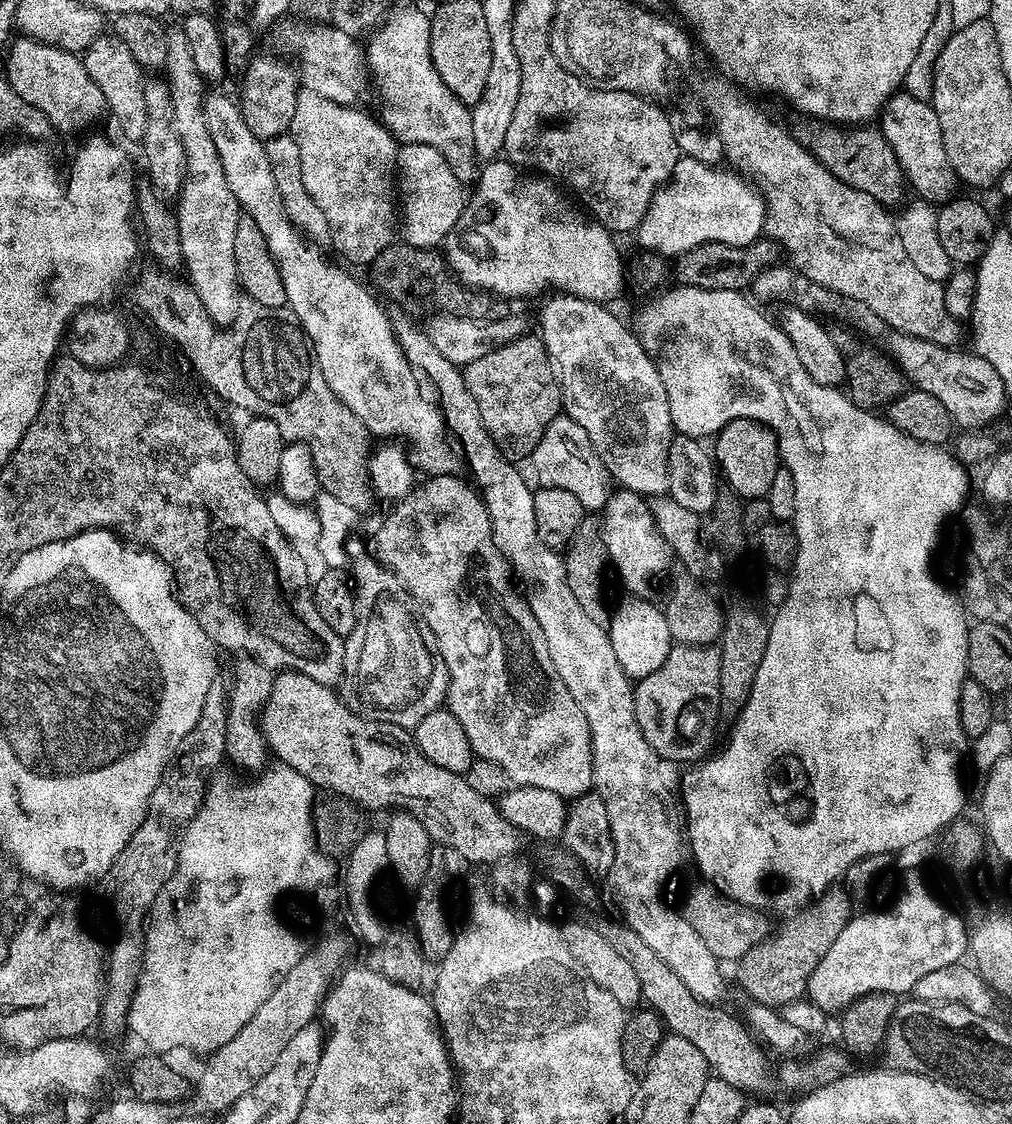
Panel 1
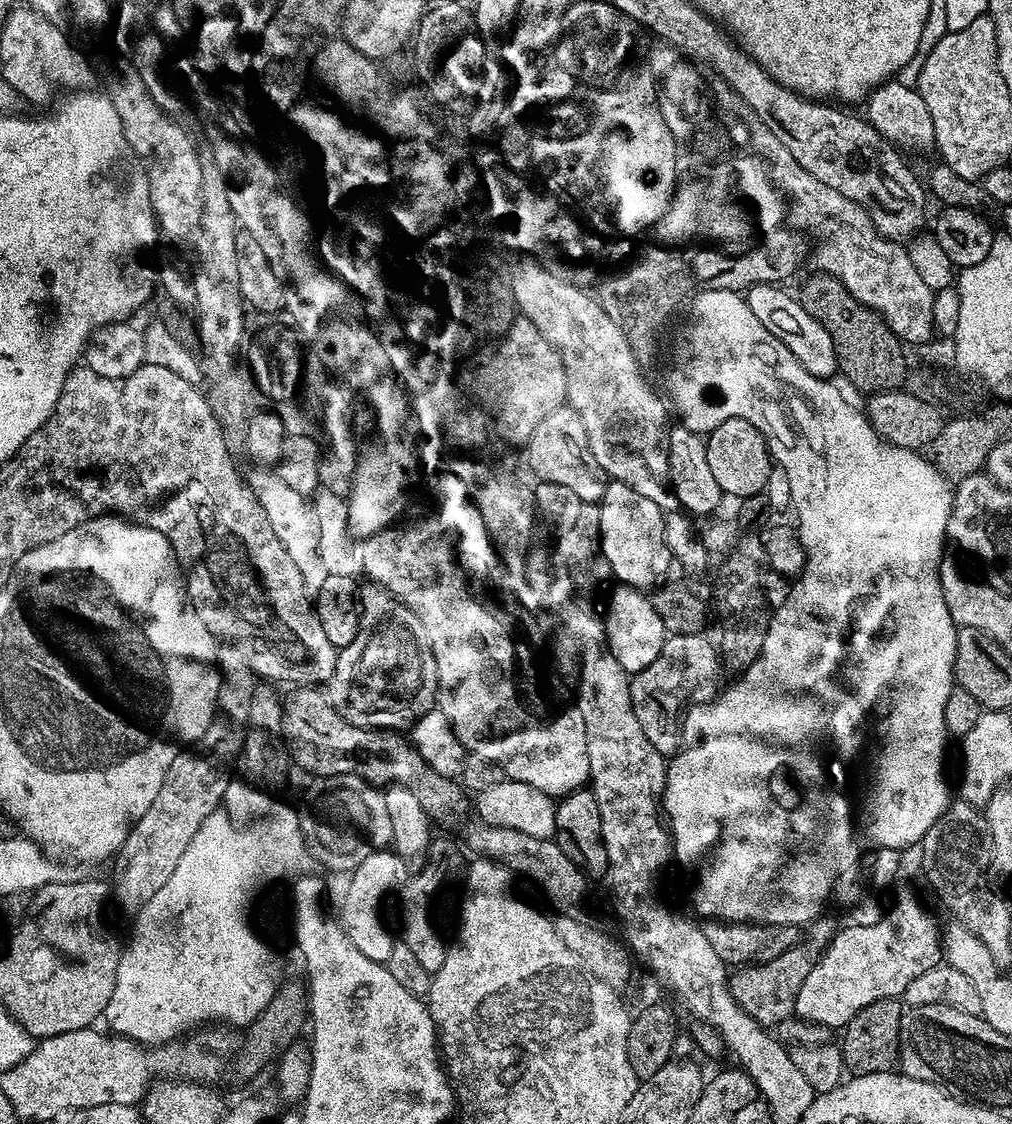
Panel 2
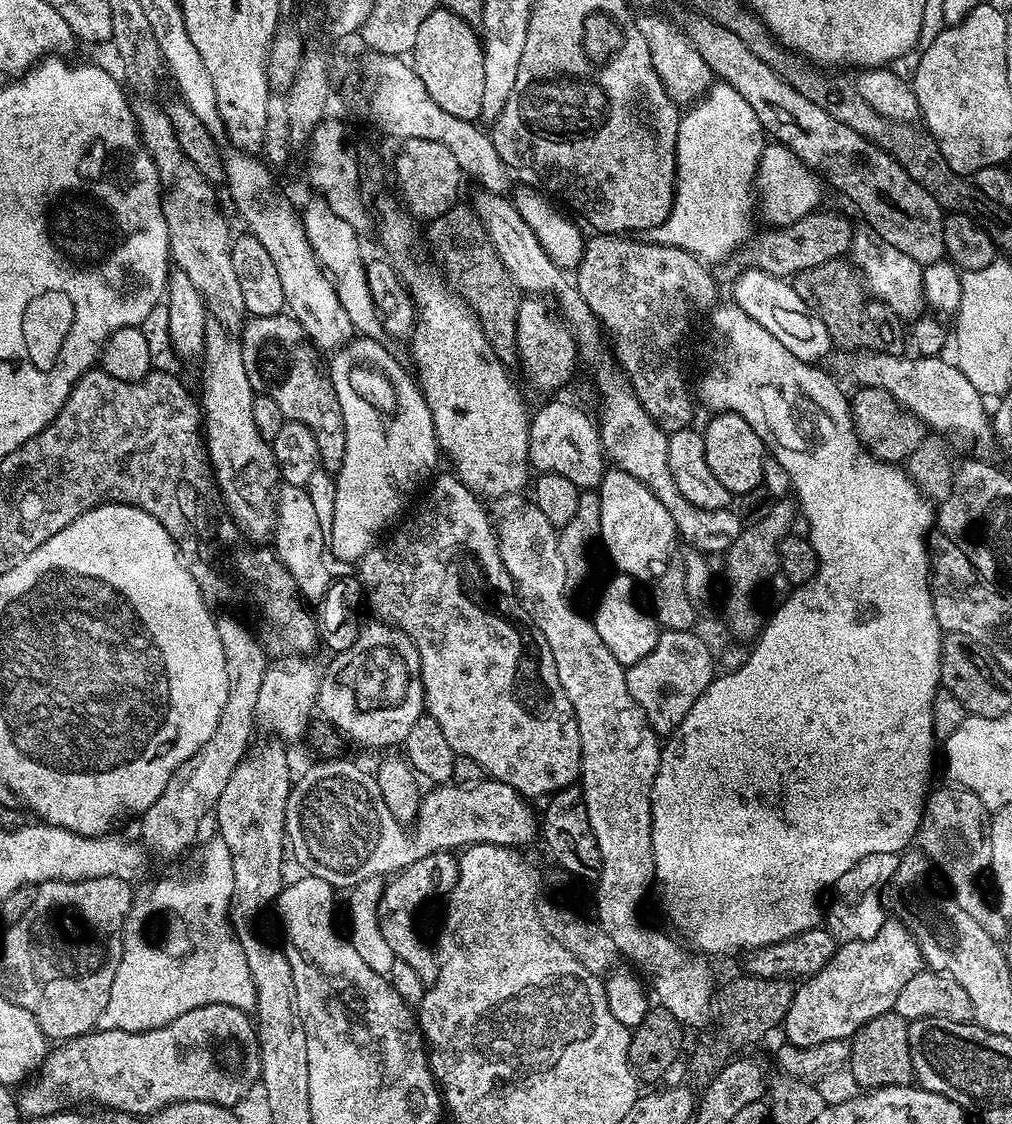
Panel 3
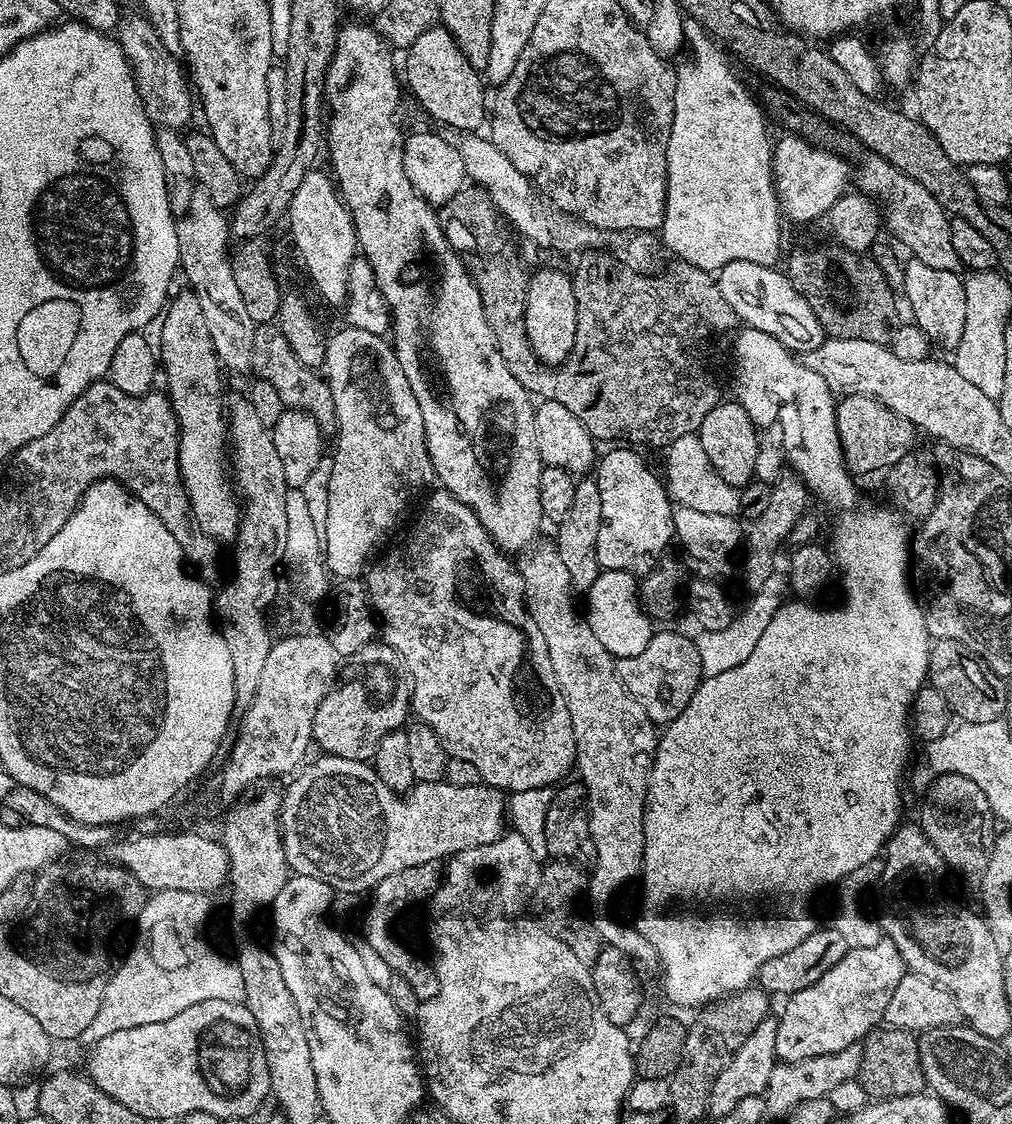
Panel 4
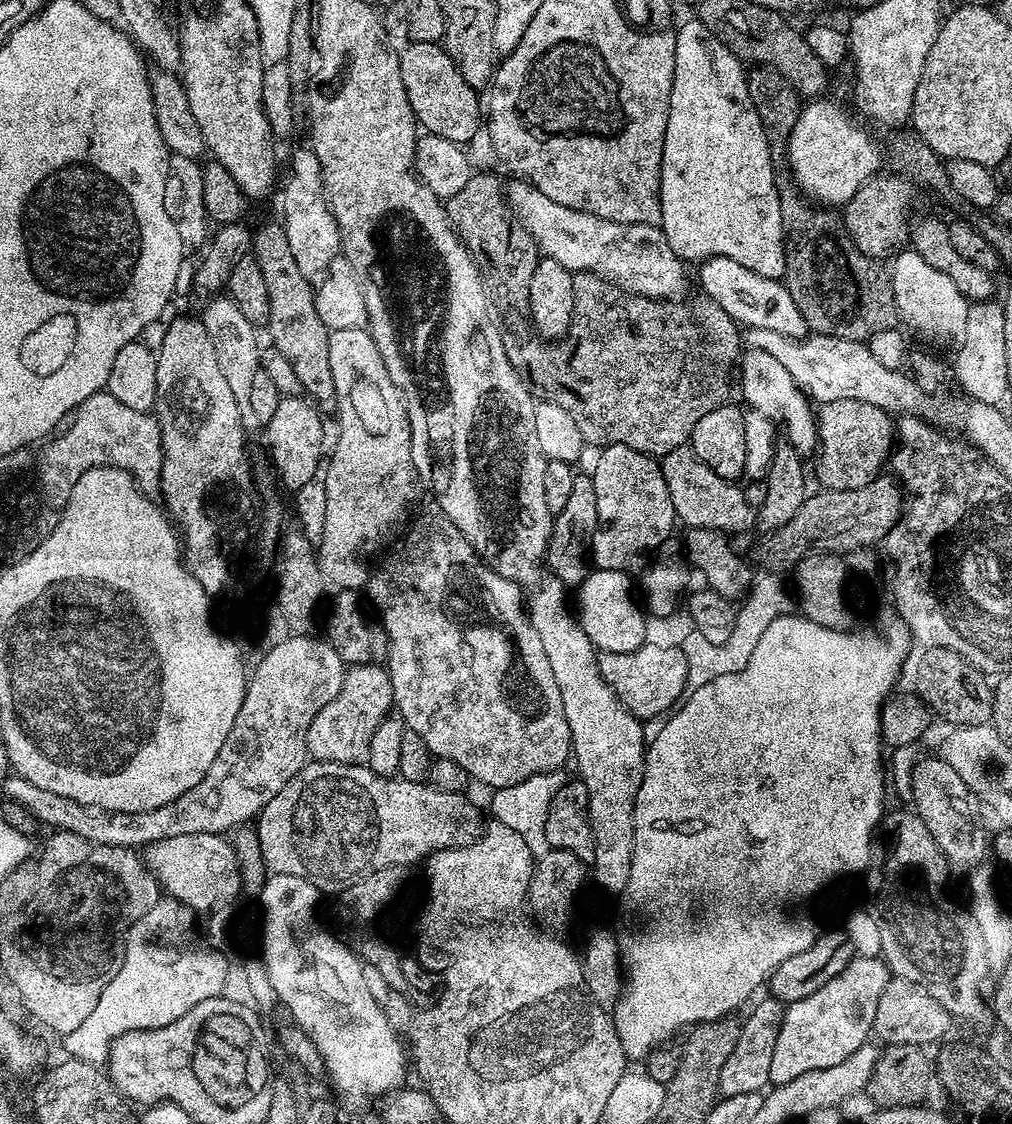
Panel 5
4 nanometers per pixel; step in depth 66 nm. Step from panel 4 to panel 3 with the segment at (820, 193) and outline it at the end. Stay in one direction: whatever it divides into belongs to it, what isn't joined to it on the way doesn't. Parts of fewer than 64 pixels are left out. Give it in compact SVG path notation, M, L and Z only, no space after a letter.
M769 143L756 167L754 188L758 193L759 211L764 211L769 225L776 228L790 226L821 207L820 184L822 188L821 177L806 167L785 144Z

